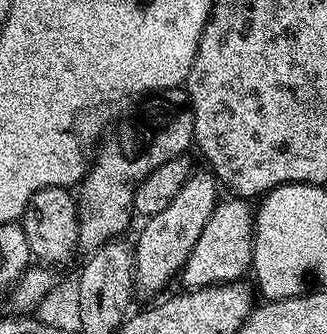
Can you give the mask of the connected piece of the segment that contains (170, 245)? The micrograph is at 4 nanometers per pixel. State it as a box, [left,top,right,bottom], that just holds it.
[133,171,221,296]

